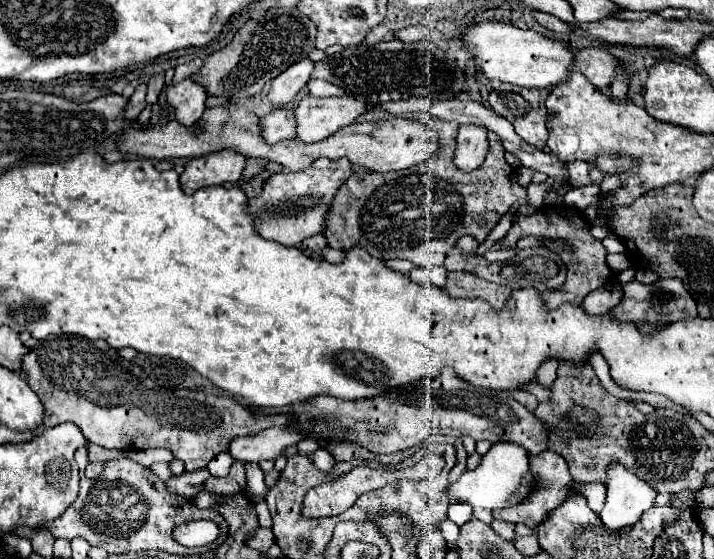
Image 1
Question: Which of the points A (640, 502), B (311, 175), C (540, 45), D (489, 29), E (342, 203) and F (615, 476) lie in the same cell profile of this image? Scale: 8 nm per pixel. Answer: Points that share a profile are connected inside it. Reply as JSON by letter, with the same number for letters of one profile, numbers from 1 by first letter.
{"A":1,"B":2,"C":3,"D":3,"E":4,"F":1}

